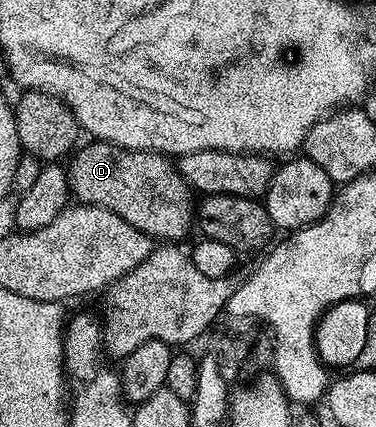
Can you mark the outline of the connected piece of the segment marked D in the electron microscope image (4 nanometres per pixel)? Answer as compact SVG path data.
M90 141L90 144L85 147L85 145L79 146L77 150L69 156L68 164L65 168L66 181L70 186L70 194L79 204L86 204L88 206L98 206L100 209L111 210L112 213L119 214L124 221L128 221L128 224L134 225L136 229L142 230L143 233L149 235L154 241L182 241L186 234L189 233L190 227L192 231L192 224L196 219L196 203L192 198L190 200L190 195L192 196L192 188L183 181L178 173L177 166L167 156L158 154L157 151L124 151L122 148L112 145L111 143L104 143L101 141Z

